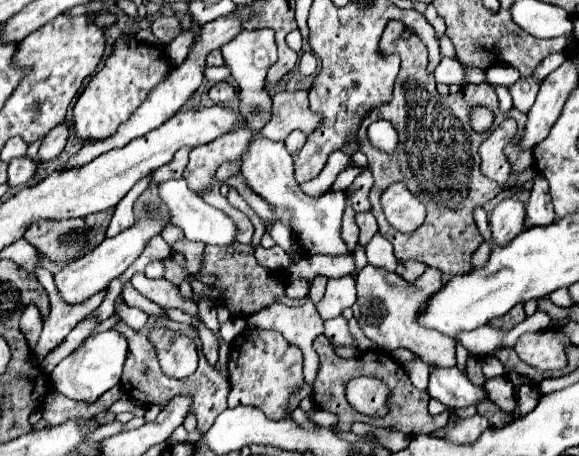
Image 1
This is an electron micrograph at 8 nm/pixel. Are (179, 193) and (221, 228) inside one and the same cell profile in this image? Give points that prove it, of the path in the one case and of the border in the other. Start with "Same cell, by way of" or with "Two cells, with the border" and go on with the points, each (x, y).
Same cell, by way of (200, 206)

